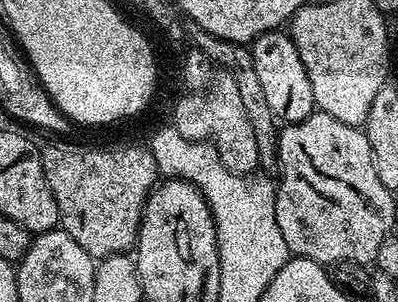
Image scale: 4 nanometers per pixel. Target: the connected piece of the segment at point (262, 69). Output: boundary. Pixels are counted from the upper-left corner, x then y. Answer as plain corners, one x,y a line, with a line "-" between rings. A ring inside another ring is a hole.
283,30
266,32
251,41
249,51
253,70
257,70
261,91
265,93
265,102
269,102
272,114
288,124
299,124
309,118
316,111
313,86
309,82
309,74
305,74
305,62
301,62
301,54
297,54
290,35

